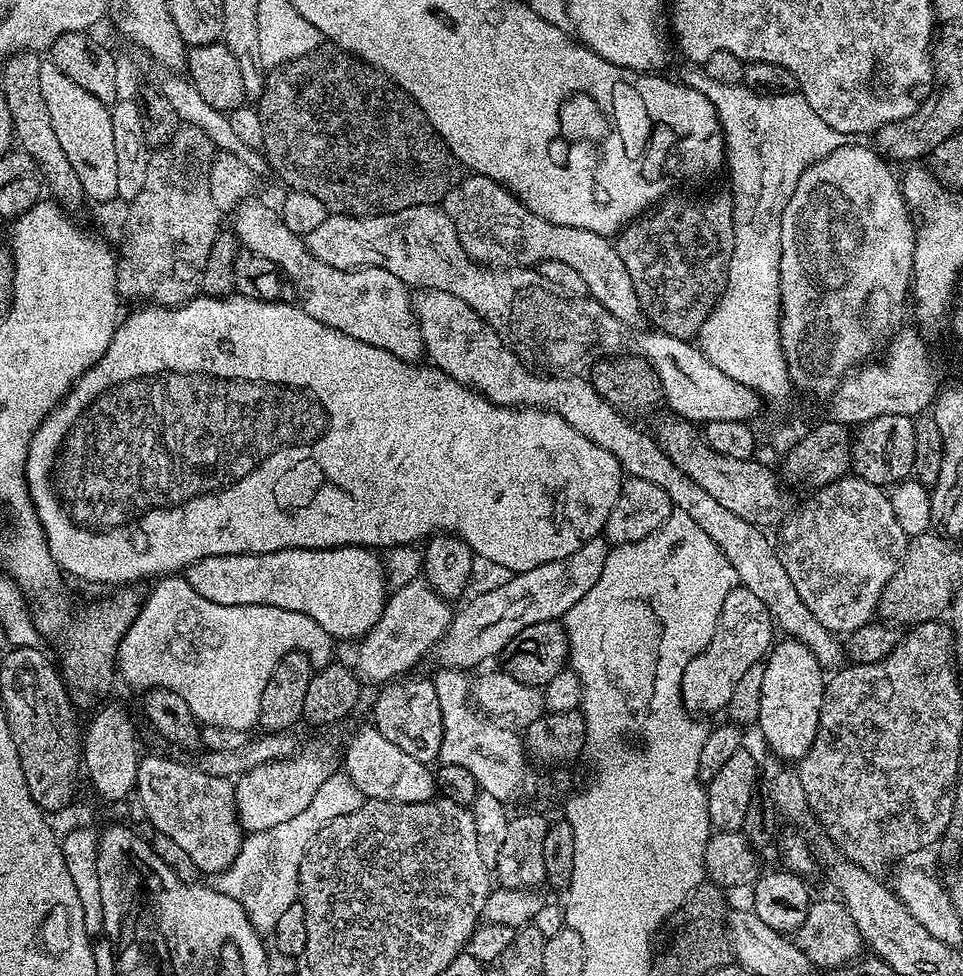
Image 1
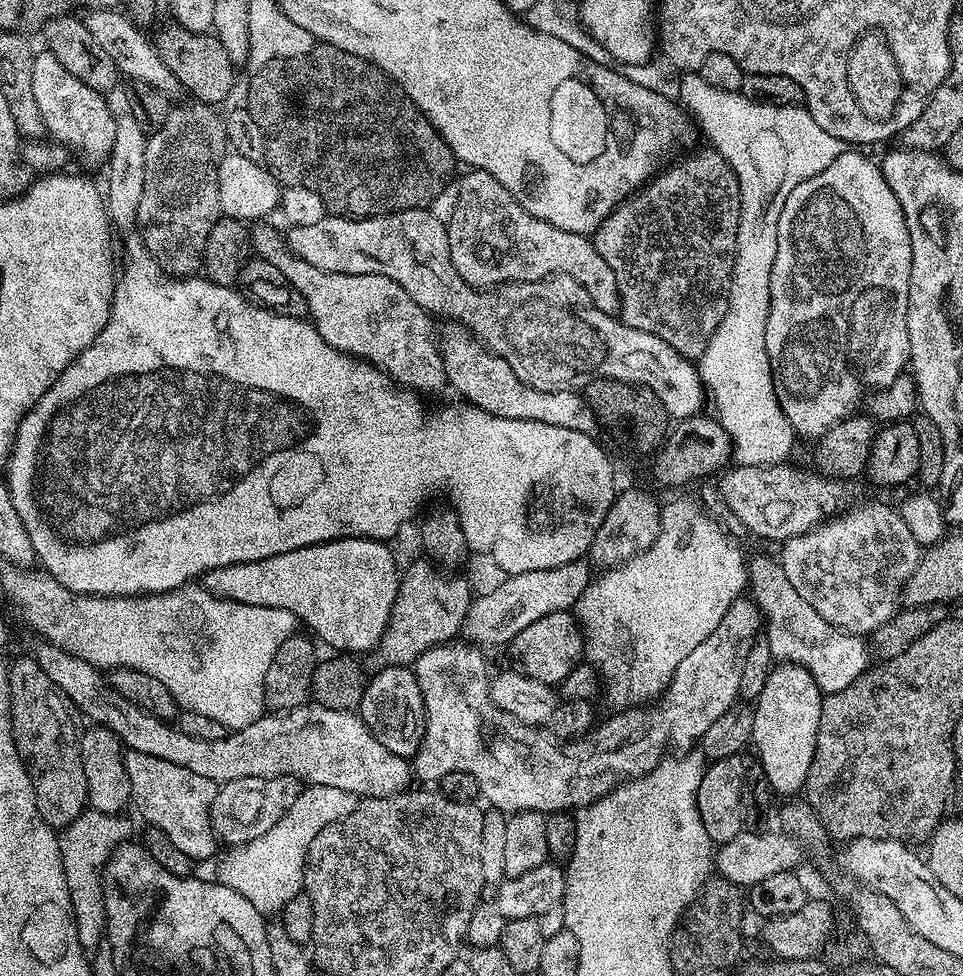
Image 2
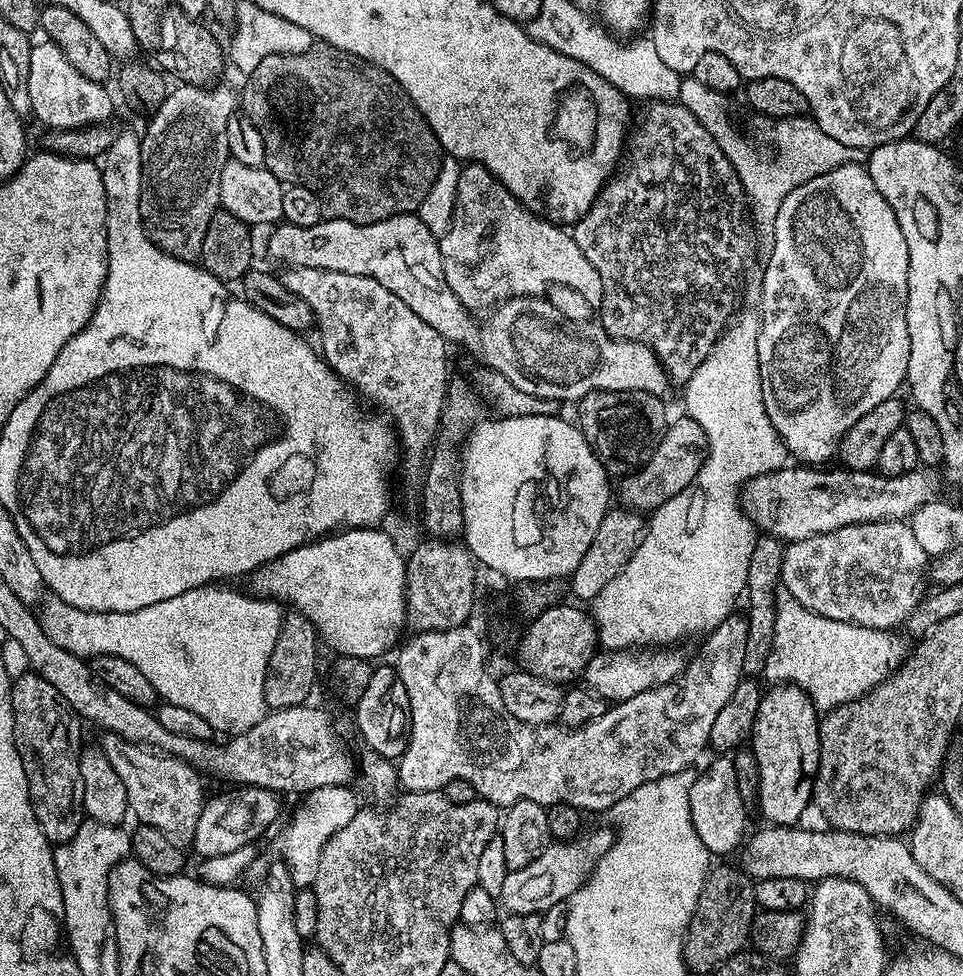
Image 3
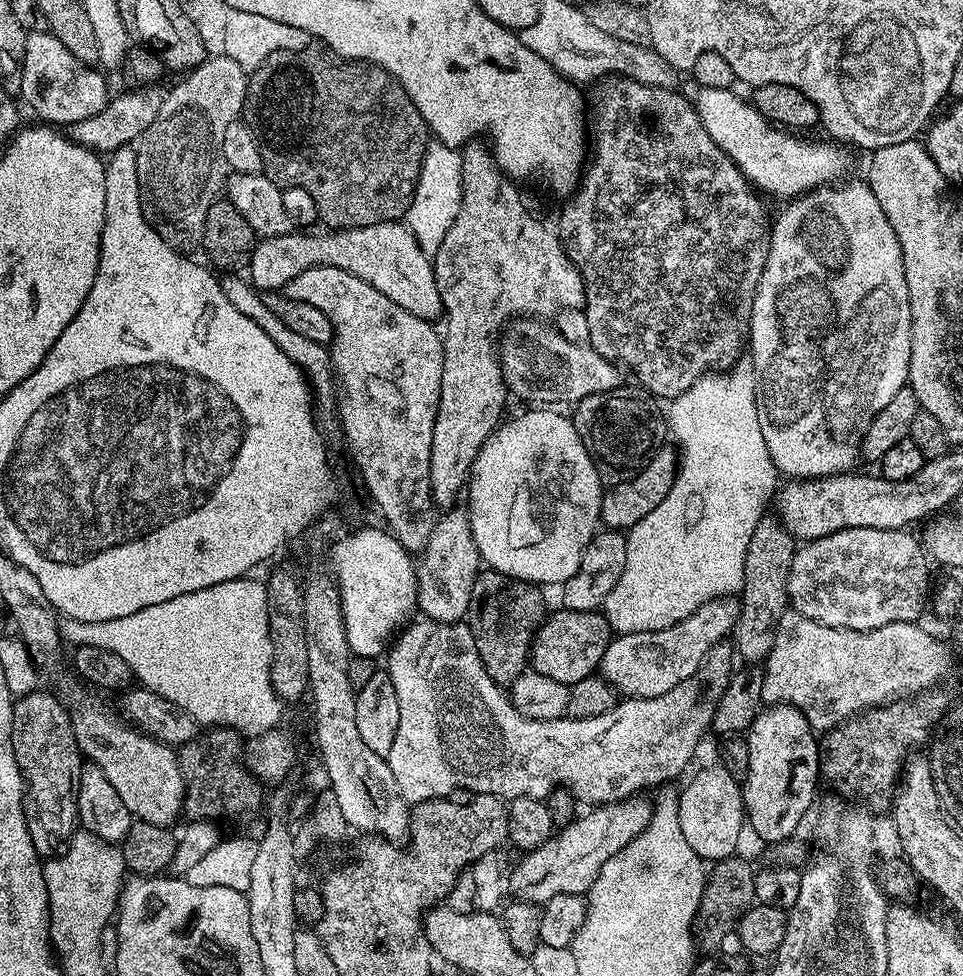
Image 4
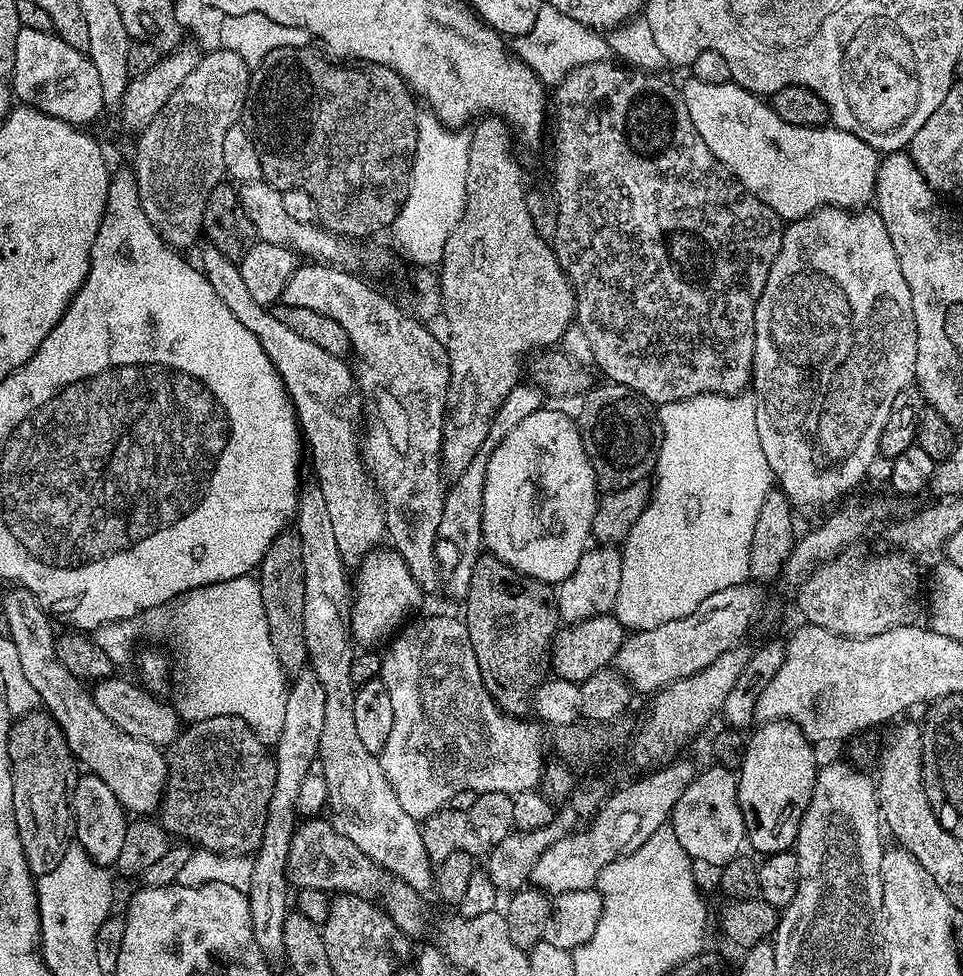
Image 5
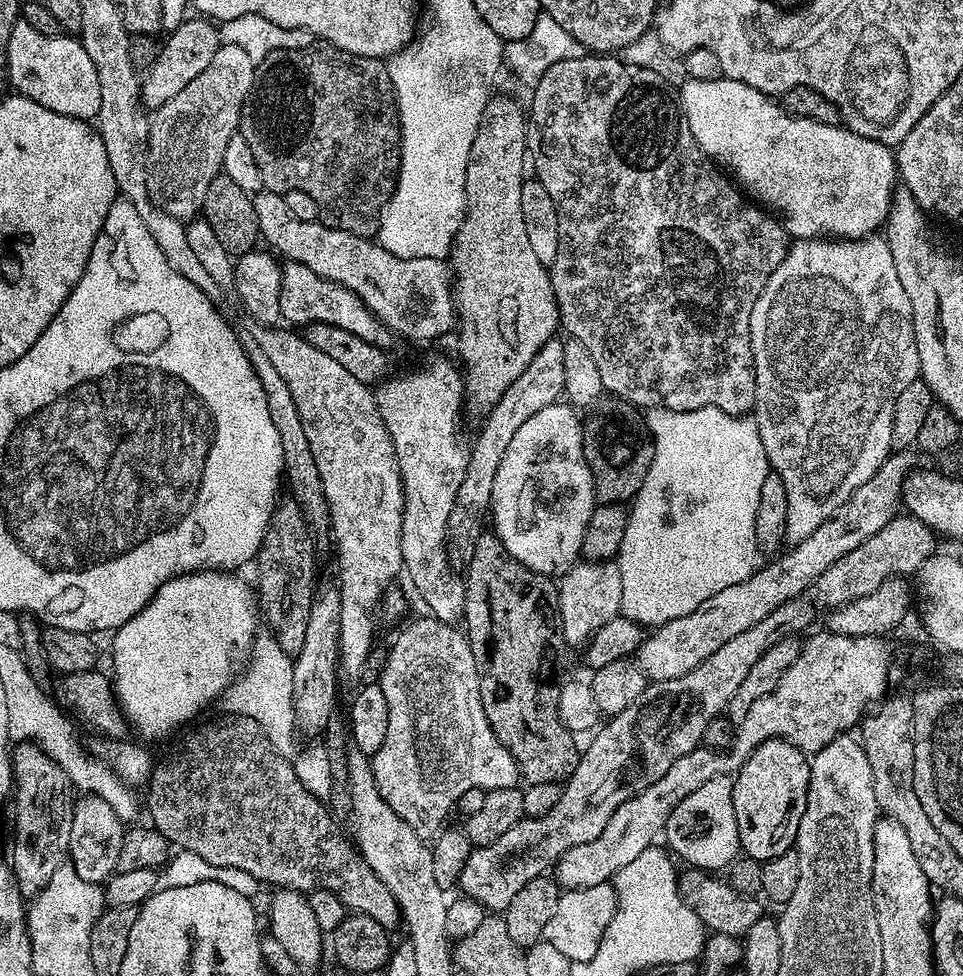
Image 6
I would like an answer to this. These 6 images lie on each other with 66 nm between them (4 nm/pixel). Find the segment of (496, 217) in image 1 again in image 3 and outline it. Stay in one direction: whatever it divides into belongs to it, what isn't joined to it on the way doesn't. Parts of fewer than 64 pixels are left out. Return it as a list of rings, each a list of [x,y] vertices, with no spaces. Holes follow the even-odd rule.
[[[468,162],[461,167],[460,177],[456,183],[456,205],[452,211],[452,221],[448,229],[439,237],[439,242],[442,254],[442,274],[446,278],[446,286],[450,286],[450,290],[454,292],[454,298],[458,298],[458,302],[462,302],[462,306],[469,310],[477,310],[476,308],[492,310],[501,302],[513,300],[516,296],[544,296],[552,285],[558,284],[578,290],[578,293],[582,294],[582,297],[586,298],[590,304],[599,305],[600,294],[604,290],[602,278],[598,270],[590,266],[590,260],[586,258],[586,254],[578,250],[572,236],[559,223],[546,220],[542,216],[537,216],[535,212],[531,212],[529,208],[525,208],[518,202],[518,198],[514,198],[514,194],[510,194],[510,190],[506,190],[506,186],[502,186],[502,182],[498,182],[498,178],[494,178],[494,174],[490,174],[490,170],[486,170],[481,164]]]

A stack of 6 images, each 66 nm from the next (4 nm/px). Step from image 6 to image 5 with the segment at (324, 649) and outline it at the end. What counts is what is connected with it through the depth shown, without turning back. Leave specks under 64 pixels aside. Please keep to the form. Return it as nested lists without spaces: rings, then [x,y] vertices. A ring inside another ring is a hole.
[[[305,670],[291,681],[288,697],[286,698],[286,723],[282,726],[282,734],[274,746],[276,757],[276,782],[274,794],[270,798],[270,806],[266,816],[266,830],[262,834],[260,847],[256,849],[253,859],[253,881],[248,892],[248,905],[250,906],[250,926],[254,930],[254,942],[258,942],[261,952],[265,957],[277,958],[284,955],[284,931],[286,930],[286,918],[290,911],[290,881],[288,879],[288,855],[290,854],[290,842],[292,835],[298,827],[298,790],[302,790],[302,782],[313,771],[320,754],[322,742],[322,722],[326,719],[326,690],[322,690],[322,682],[316,677],[315,671]]]

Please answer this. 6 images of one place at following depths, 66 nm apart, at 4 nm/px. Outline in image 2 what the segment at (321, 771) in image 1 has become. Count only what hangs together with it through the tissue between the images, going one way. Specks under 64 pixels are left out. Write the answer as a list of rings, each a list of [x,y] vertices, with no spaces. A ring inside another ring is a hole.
[[[279,776],[278,778],[266,780],[262,778],[240,778],[223,784],[217,789],[215,800],[209,809],[213,832],[221,843],[226,842],[228,846],[240,847],[243,844],[248,844],[254,838],[266,834],[282,818],[282,815],[286,814],[291,806],[294,806],[294,802],[297,801],[301,791],[301,783],[291,776]]]

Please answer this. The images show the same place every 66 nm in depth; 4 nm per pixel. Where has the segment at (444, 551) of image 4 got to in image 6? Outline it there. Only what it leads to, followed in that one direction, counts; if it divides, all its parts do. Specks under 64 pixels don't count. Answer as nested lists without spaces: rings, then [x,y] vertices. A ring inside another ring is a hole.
[[[549,338],[546,346],[534,354],[530,366],[518,374],[518,379],[512,383],[510,390],[498,398],[498,402],[488,415],[483,417],[480,433],[470,444],[468,453],[468,466],[466,478],[462,478],[462,486],[458,486],[458,498],[454,498],[454,510],[450,510],[448,523],[448,539],[477,540],[486,524],[486,517],[492,507],[492,491],[494,490],[494,474],[498,474],[498,466],[502,466],[502,458],[510,447],[510,441],[522,425],[538,410],[546,410],[546,406],[557,403],[565,395],[564,383],[566,382],[565,359],[563,348],[565,341],[560,338]]]

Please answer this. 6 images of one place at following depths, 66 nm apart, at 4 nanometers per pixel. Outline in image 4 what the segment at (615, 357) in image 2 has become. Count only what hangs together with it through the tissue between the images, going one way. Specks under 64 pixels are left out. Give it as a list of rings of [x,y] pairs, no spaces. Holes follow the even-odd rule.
[[[391,220],[361,228],[324,230],[321,236],[314,233],[312,230],[293,230],[281,236],[257,239],[247,267],[247,271],[252,272],[252,287],[265,293],[274,292],[283,289],[307,268],[337,268],[362,278],[362,282],[370,282],[374,290],[386,294],[390,302],[398,302],[402,310],[410,310],[410,314],[418,318],[429,322],[441,319],[444,306],[440,301],[432,260],[429,253],[422,250],[407,223]],[[516,318],[498,341],[500,369],[509,393],[536,406],[575,406],[582,398],[621,387],[621,369],[602,358],[589,343],[575,344],[540,318]]]

